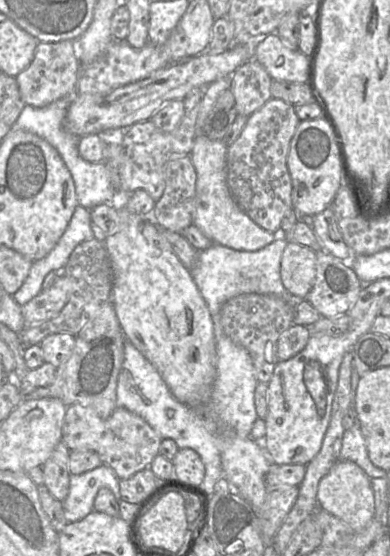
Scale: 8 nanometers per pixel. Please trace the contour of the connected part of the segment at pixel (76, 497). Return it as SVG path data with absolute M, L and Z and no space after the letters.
M104 463L82 474L70 474L69 492L62 501L67 521L79 521L92 512L95 497L102 487L110 489L116 500L121 501L119 482L114 470Z

